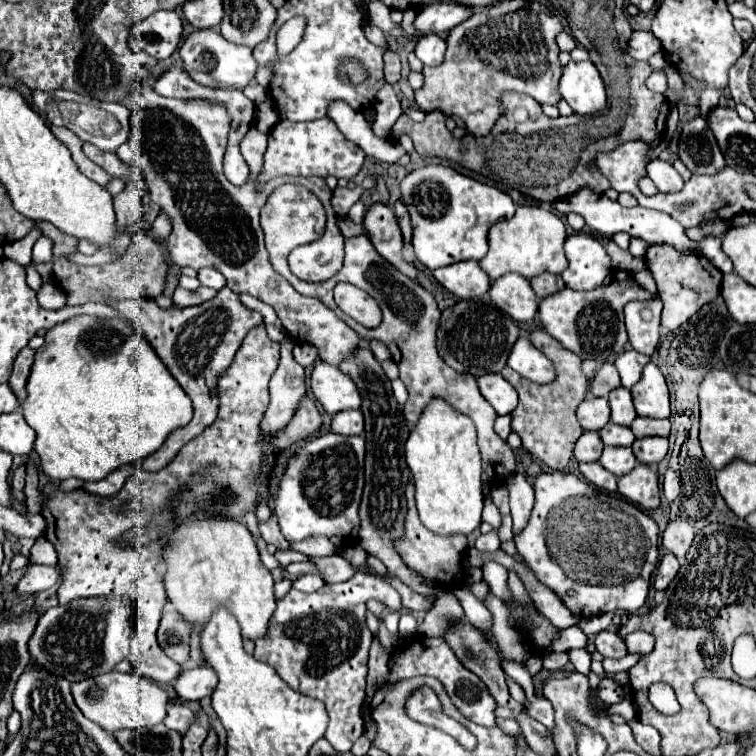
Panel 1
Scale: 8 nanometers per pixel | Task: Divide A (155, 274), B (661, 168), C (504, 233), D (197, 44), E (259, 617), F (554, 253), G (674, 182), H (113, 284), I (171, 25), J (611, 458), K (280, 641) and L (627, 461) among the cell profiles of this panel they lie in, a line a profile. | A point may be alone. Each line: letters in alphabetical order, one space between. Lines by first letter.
A H
B G
C F
D
E
I
J L
K

